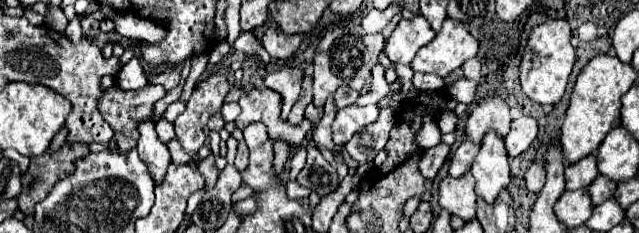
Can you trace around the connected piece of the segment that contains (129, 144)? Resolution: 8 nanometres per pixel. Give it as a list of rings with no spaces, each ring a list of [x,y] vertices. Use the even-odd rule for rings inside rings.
[[[113,85],[103,91],[98,109],[103,119],[111,125],[117,147],[121,147],[123,151],[135,147],[135,137],[139,137],[135,125],[153,113],[153,105],[163,95],[165,89],[159,85],[147,85],[145,89],[137,91],[121,91]]]

